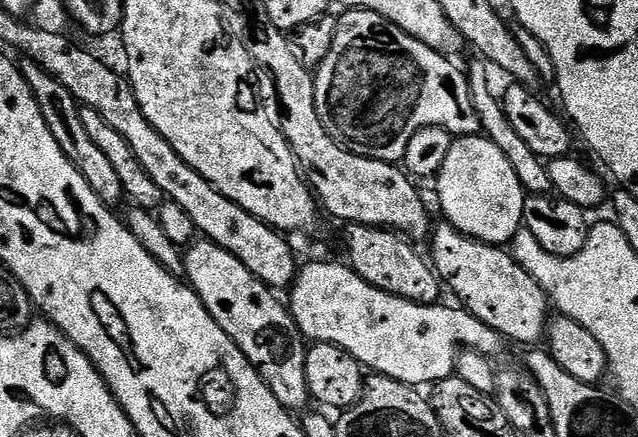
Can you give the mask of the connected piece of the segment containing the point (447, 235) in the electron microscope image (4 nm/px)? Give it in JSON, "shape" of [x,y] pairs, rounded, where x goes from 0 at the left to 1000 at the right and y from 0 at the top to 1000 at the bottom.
{"shape":[[[690,508],[677,524],[674,561],[677,586],[674,602],[683,618],[683,629],[716,677],[719,693],[743,719],[762,746],[768,746],[798,780],[810,778],[815,787],[834,787],[839,778],[851,780],[862,730],[862,689],[859,675],[818,618],[818,609],[804,590],[801,574],[776,558],[759,558],[754,549],[743,549],[738,540],[727,540],[712,515]]]}

